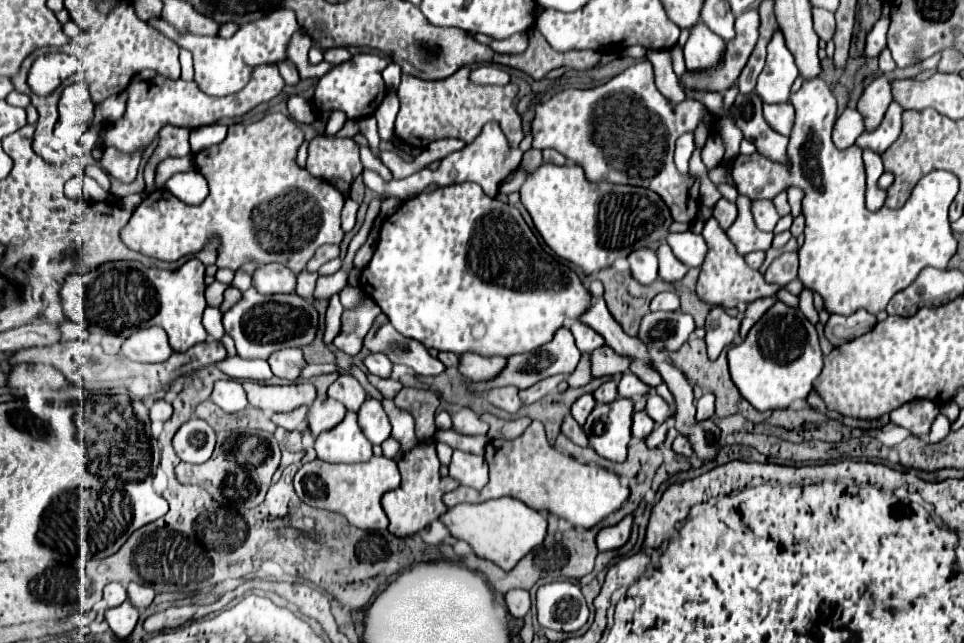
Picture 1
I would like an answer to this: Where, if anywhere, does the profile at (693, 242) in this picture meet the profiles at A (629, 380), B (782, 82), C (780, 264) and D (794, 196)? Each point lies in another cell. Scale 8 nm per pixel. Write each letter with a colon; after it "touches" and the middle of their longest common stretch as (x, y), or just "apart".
A: apart
B: apart
C: apart
D: apart

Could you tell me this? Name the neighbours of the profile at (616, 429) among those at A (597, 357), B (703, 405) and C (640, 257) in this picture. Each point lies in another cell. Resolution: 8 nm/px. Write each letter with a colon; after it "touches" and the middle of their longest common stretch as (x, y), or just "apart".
A: apart
B: apart
C: apart

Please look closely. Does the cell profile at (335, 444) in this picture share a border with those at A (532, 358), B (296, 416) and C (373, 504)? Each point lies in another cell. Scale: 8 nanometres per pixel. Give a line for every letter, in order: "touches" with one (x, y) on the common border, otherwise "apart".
A: apart
B: apart
C: touches (344, 462)

